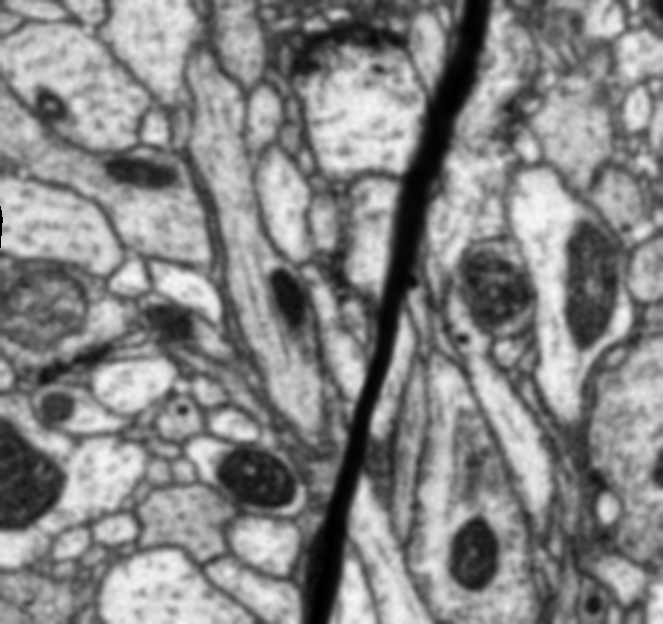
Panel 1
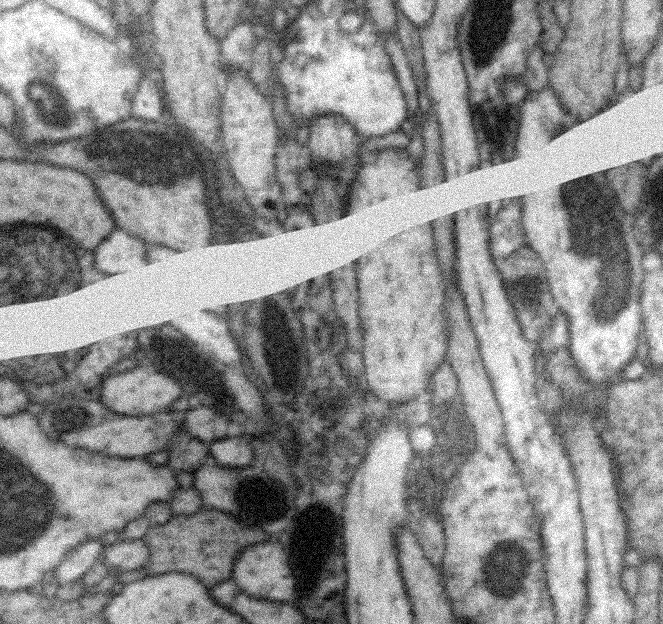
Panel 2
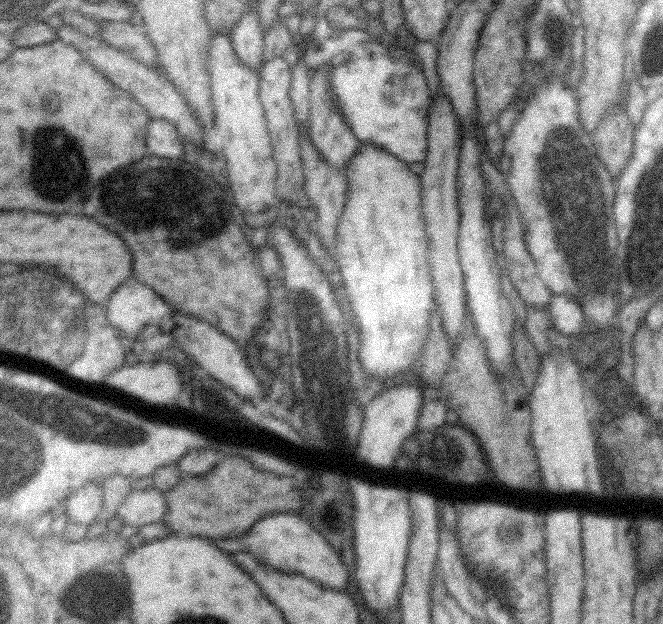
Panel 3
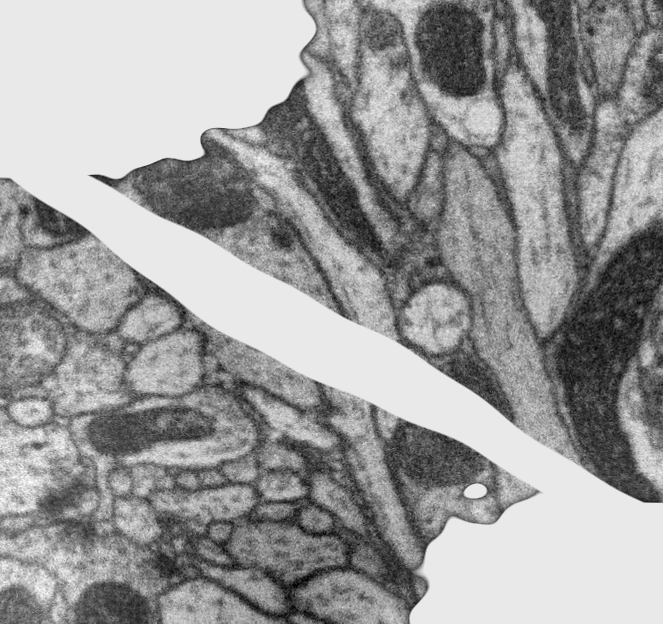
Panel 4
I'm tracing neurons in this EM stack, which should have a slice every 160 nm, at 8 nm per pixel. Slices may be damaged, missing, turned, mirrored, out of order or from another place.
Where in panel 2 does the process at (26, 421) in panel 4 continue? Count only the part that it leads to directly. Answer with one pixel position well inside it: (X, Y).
(8, 397)

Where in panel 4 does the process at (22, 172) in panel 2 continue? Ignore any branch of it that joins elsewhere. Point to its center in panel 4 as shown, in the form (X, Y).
(94, 280)

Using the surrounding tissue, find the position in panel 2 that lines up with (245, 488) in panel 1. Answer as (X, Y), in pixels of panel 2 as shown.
(231, 505)

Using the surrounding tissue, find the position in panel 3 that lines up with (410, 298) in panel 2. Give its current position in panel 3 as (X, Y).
(403, 297)

